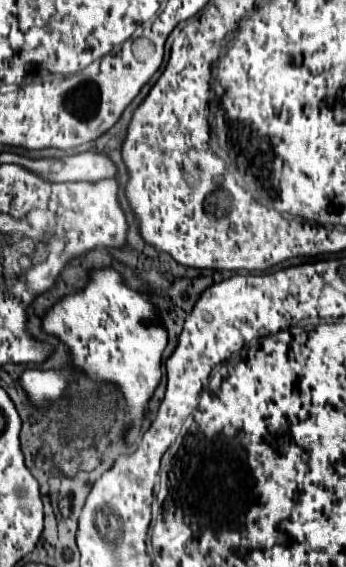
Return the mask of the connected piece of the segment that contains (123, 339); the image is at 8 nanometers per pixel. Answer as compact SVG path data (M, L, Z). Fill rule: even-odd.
M96 269L82 293L64 297L46 313L44 329L70 347L74 367L92 379L112 381L120 387L128 401L132 423L142 419L146 403L162 377L162 353L168 343L166 329L156 319L150 301L126 287L114 269ZM144 319L148 319L148 327L142 325Z

